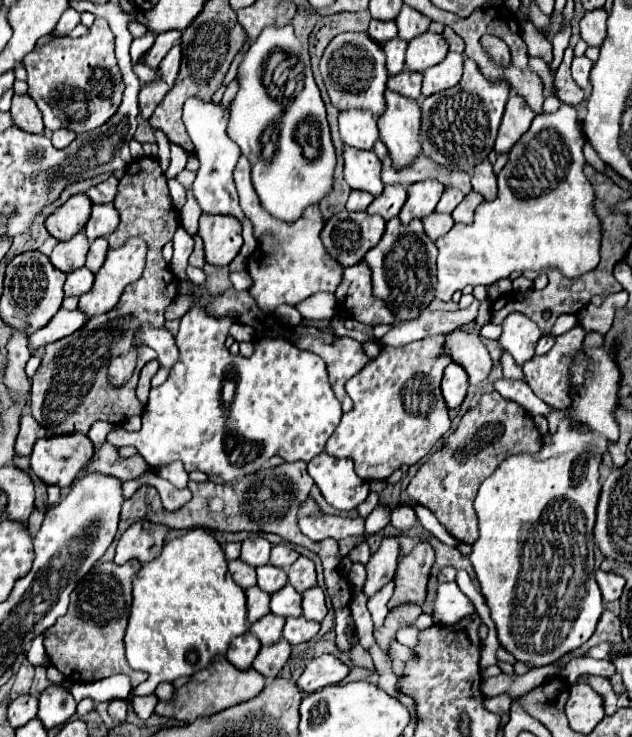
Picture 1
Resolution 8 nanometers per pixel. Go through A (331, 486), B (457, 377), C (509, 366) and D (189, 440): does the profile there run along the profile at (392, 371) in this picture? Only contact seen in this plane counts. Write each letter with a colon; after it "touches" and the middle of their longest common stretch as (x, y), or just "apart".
A: touches (351, 460)
B: touches (440, 386)
C: apart
D: touches (333, 431)

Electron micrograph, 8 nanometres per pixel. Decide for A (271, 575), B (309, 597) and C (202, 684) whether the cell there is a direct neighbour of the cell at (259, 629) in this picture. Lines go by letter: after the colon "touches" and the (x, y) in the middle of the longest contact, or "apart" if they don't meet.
A: apart
B: apart
C: apart

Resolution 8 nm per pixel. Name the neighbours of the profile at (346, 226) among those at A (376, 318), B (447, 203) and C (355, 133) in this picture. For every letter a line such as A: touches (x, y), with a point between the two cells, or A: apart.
A: touches (354, 264)
B: apart
C: apart

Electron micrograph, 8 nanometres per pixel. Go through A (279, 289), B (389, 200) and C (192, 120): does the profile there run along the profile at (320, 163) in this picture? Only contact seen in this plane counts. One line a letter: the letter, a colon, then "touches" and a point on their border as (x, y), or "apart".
A: touches (260, 202)
B: apart
C: touches (228, 134)

